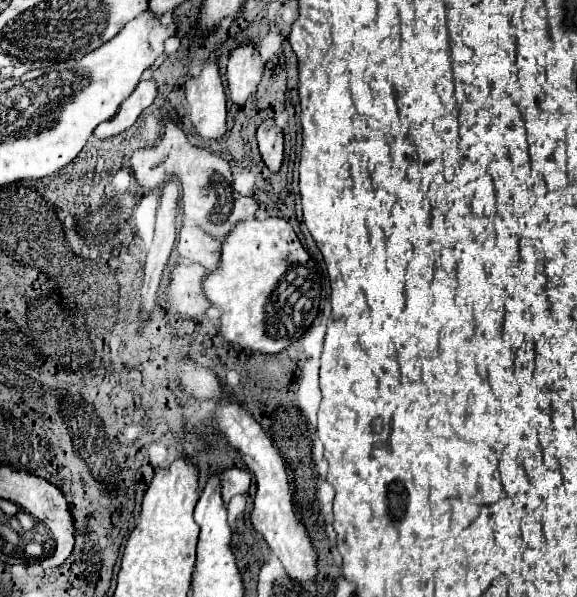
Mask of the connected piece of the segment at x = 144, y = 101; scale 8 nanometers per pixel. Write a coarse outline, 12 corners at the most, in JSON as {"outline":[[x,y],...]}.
{"outline":[[142,80],[120,104],[114,118],[94,130],[110,138],[130,128],[154,102],[158,84]]}

